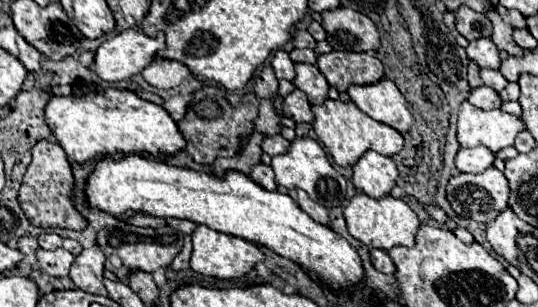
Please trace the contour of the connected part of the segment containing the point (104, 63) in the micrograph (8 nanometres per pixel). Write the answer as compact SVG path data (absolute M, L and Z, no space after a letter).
M126 29L94 51L92 69L102 81L130 79L152 63L154 53L164 47L164 33L148 37L140 29Z

